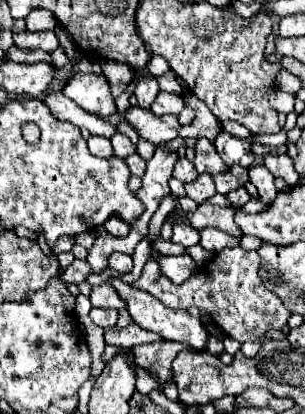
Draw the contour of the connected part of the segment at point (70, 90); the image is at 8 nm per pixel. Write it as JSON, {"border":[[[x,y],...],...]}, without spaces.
{"border":[[[78,72],[64,84],[62,94],[74,100],[82,110],[90,114],[96,114],[102,118],[116,114],[116,104],[104,76]]]}

